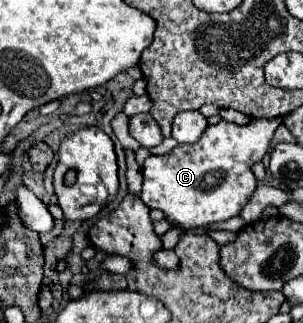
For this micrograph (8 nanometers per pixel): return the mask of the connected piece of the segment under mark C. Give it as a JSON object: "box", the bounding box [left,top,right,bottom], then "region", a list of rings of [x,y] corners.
{"box":[141,117,281,227],"region":[[[281,117],[275,119],[251,119],[247,125],[235,125],[229,121],[219,121],[217,125],[209,125],[199,139],[199,143],[193,145],[177,145],[167,155],[149,155],[143,163],[143,191],[141,199],[151,209],[161,209],[165,217],[175,227],[207,227],[209,223],[225,221],[229,217],[235,217],[241,213],[241,209],[249,203],[257,179],[251,173],[253,163],[261,161],[265,153],[269,151],[269,143],[273,139],[275,129],[281,125]]]}

